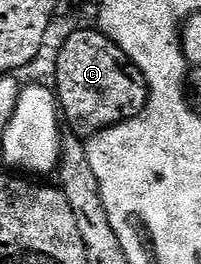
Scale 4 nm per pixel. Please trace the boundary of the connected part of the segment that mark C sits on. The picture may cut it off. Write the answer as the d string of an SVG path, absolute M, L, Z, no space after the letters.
M75 31L55 59L53 90L70 134L90 137L137 117L147 104L147 81L102 31Z

